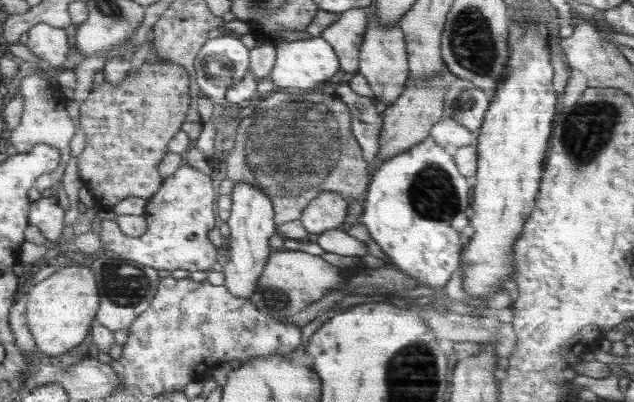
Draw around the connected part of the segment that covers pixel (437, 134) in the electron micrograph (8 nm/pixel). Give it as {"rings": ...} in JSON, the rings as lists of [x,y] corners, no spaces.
{"rings":[[[442,117],[429,131],[430,137],[435,143],[446,149],[447,153],[454,156],[458,147],[472,144],[472,131],[460,125],[452,117]]]}

